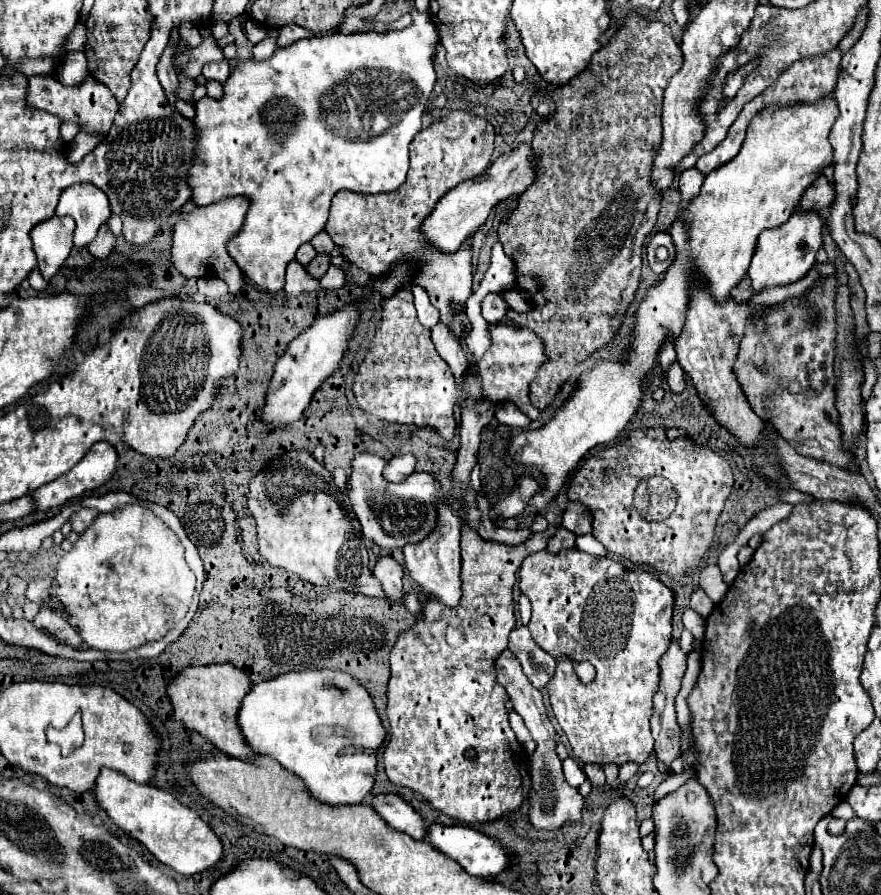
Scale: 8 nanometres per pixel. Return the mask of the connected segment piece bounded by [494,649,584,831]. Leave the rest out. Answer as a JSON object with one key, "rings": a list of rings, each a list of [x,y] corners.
{"rings":[[[504,649],[498,655],[498,659],[494,661],[494,667],[496,667],[498,683],[506,689],[506,693],[514,705],[514,711],[524,719],[528,731],[532,733],[532,739],[536,741],[536,751],[530,757],[530,781],[532,781],[532,791],[528,795],[530,823],[538,831],[560,831],[568,823],[582,821],[584,799],[578,793],[578,789],[570,787],[568,781],[564,779],[562,761],[556,755],[556,739],[554,739],[556,731],[554,731],[554,725],[552,725],[548,713],[546,713],[542,693],[538,689],[534,689],[534,685],[526,679],[526,675],[520,667],[520,661],[508,649]]]}

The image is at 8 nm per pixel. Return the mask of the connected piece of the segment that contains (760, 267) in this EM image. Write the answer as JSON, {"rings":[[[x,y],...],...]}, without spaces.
{"rings":[[[794,213],[784,225],[762,231],[758,237],[756,251],[750,261],[748,277],[752,281],[754,291],[762,291],[768,287],[778,287],[778,285],[790,285],[806,277],[806,273],[812,269],[816,263],[816,251],[822,247],[822,221],[816,213]]]}

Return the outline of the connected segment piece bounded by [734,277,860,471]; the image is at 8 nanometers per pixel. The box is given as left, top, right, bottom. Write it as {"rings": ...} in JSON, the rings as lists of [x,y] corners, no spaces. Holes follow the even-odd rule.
{"rings":[[[826,277],[818,287],[812,287],[808,299],[794,297],[784,301],[782,305],[774,307],[774,311],[766,317],[766,331],[756,331],[752,319],[746,323],[746,333],[740,343],[740,353],[734,363],[734,373],[742,385],[744,395],[748,397],[750,407],[762,417],[774,423],[780,435],[802,455],[822,459],[830,465],[850,469],[850,465],[860,471],[858,457],[844,449],[842,431],[840,431],[840,415],[834,405],[834,341],[836,341],[836,321],[834,321],[834,295],[836,295],[836,279]],[[816,311],[820,315],[816,325],[808,323],[808,313]]]}

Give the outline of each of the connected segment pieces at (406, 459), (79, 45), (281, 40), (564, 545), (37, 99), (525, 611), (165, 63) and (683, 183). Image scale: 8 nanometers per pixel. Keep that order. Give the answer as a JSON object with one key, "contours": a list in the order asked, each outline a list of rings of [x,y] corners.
{"contours":[[[[412,453],[406,455],[396,455],[388,461],[386,469],[384,469],[384,479],[390,483],[400,483],[404,481],[408,475],[414,473],[414,465],[416,465],[416,457]]],[[[78,21],[74,31],[66,39],[66,51],[84,51],[84,45],[86,45],[86,27],[82,21]]],[[[286,25],[278,29],[278,41],[276,47],[290,47],[292,43],[306,39],[306,37],[314,37],[314,31],[306,31],[304,27],[294,27],[294,25]]],[[[560,527],[558,533],[548,541],[546,551],[550,551],[550,553],[554,555],[554,553],[558,553],[558,551],[562,551],[562,549],[572,549],[572,547],[574,547],[574,539],[576,539],[576,535],[574,535],[572,531]]],[[[53,75],[29,77],[26,101],[28,107],[52,113],[52,115],[60,117],[62,121],[74,121],[80,125],[82,131],[90,131],[90,133],[98,133],[98,135],[108,133],[108,129],[114,121],[116,109],[118,109],[118,101],[112,97],[110,89],[102,83],[98,83],[90,75],[80,85],[74,85],[74,87],[58,83],[58,79],[54,79]]],[[[523,593],[520,595],[518,607],[522,624],[524,626],[527,626],[531,618],[531,604],[527,596]]],[[[168,45],[164,49],[164,53],[160,57],[160,63],[158,63],[158,79],[160,79],[162,87],[164,87],[164,91],[174,95],[178,91],[180,81],[178,81],[178,75],[174,71],[174,65],[172,65],[172,51],[174,51],[172,45]]],[[[696,167],[680,173],[680,191],[682,191],[680,209],[684,209],[686,203],[690,203],[690,199],[694,199],[698,195],[702,181],[704,181],[704,175]]]]}

